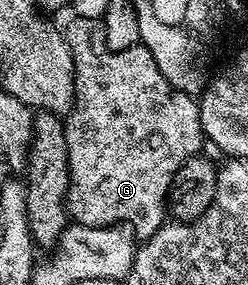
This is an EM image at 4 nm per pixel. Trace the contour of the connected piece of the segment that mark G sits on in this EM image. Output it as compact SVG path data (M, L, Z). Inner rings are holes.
M71 17L71 22L64 26L66 43L72 48L72 60L74 61L74 107L65 115L66 143L68 144L68 168L70 169L70 187L66 193L67 215L77 225L94 227L111 227L121 224L133 231L135 239L145 240L155 234L163 222L168 218L168 199L170 197L170 185L176 176L178 169L186 163L187 158L195 157L204 143L202 133L202 121L198 111L198 102L191 95L177 90L156 68L156 60L152 60L152 52L144 45L133 46L127 50L112 51L108 48L104 28L101 21L96 18Z

